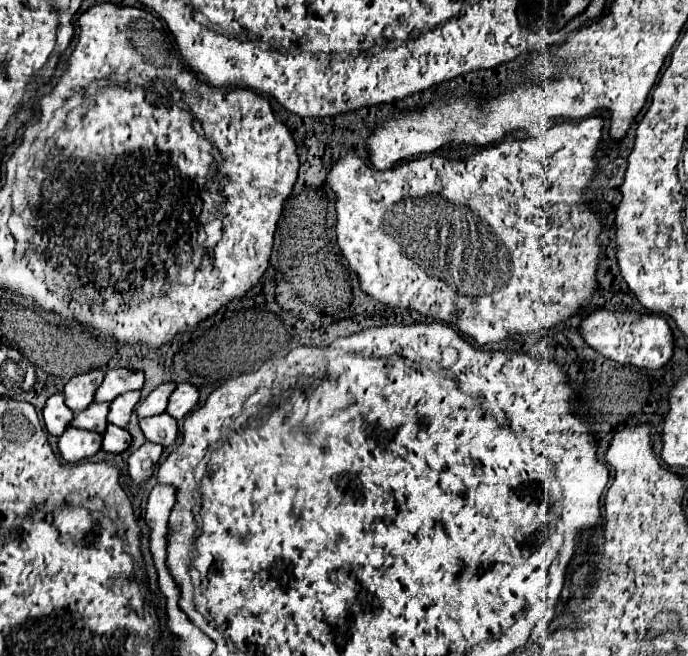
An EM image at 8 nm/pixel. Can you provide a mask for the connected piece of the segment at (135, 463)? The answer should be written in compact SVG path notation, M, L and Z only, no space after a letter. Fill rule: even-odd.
M145 442L139 450L135 450L129 456L129 460L127 460L127 474L129 474L129 478L133 478L133 480L147 480L153 474L161 452L163 452L163 446L151 444L151 442Z

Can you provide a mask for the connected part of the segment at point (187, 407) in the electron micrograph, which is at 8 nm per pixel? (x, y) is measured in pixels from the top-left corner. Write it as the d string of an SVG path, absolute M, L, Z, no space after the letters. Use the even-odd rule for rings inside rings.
M177 384L177 388L173 390L173 394L169 396L169 404L167 404L167 414L173 416L175 420L181 420L185 414L189 414L199 400L199 392L195 386L191 384Z

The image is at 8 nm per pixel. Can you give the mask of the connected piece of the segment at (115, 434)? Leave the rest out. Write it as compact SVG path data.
M113 424L107 426L107 430L103 434L103 444L101 444L101 448L105 452L117 454L117 452L127 450L129 444L131 444L131 434L125 428L119 428L119 426L113 426Z

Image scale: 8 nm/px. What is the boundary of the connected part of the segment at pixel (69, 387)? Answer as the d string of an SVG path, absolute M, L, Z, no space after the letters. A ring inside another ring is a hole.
M93 370L89 374L81 374L71 378L65 388L63 388L63 396L65 396L65 404L77 414L81 410L85 410L91 402L93 402L93 394L99 388L99 384L103 382L103 372L101 370Z

